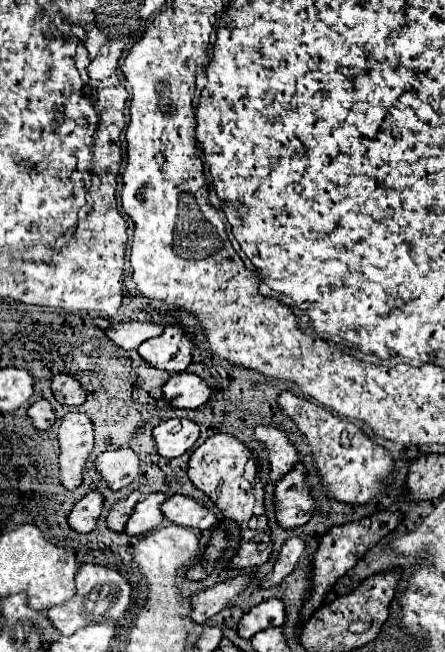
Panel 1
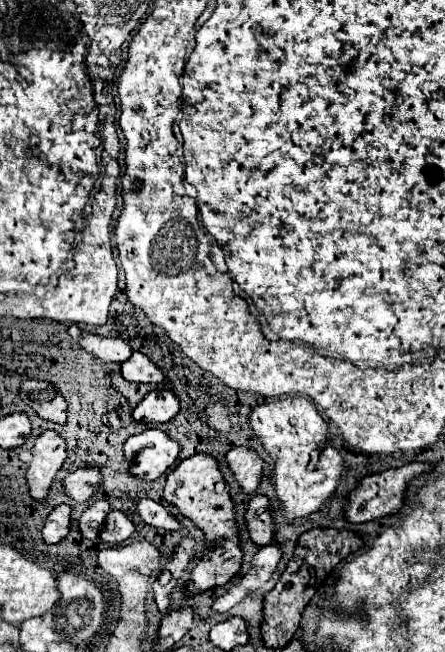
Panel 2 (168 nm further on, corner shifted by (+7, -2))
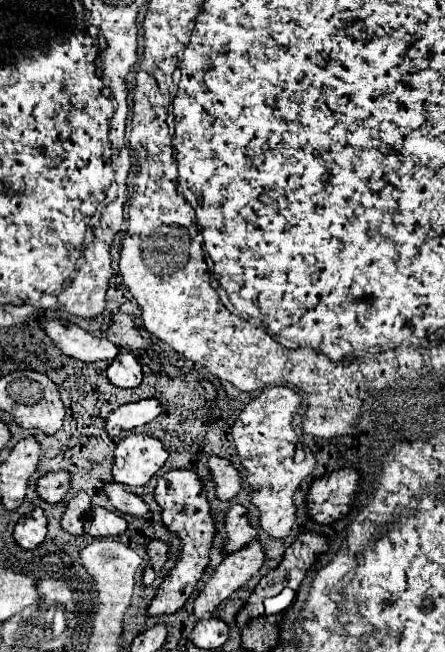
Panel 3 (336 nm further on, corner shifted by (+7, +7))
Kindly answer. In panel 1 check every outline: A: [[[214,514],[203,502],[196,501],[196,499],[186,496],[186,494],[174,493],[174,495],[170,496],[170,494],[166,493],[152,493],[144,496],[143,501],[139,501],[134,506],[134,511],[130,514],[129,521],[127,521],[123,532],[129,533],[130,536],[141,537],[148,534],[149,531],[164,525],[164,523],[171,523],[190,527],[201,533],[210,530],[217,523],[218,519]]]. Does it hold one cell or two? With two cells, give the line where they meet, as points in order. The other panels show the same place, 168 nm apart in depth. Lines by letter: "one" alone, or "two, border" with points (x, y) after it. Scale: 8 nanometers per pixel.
A: two, border (170, 497), (161, 505), (160, 509), (162, 517), (166, 522)

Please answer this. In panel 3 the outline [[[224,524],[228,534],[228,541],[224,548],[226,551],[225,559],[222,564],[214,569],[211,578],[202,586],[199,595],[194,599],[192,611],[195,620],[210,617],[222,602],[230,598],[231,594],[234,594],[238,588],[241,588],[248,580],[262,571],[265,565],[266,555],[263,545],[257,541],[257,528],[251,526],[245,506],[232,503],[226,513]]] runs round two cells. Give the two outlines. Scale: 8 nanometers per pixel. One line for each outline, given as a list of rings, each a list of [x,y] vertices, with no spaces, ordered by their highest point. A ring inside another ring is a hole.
[[[232,503],[226,513],[224,524],[228,534],[228,541],[224,548],[226,553],[240,550],[244,546],[250,545],[254,540],[257,540],[257,528],[251,526],[251,522],[247,517],[247,510],[241,504]]]
[[[257,540],[240,550],[226,553],[223,563],[214,569],[211,578],[194,599],[193,618],[198,620],[210,617],[231,594],[262,571],[265,561],[263,545]]]

